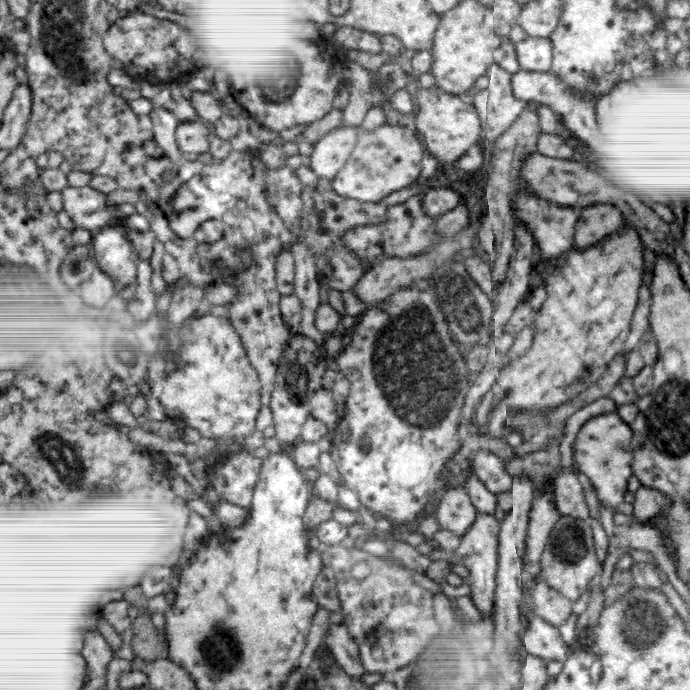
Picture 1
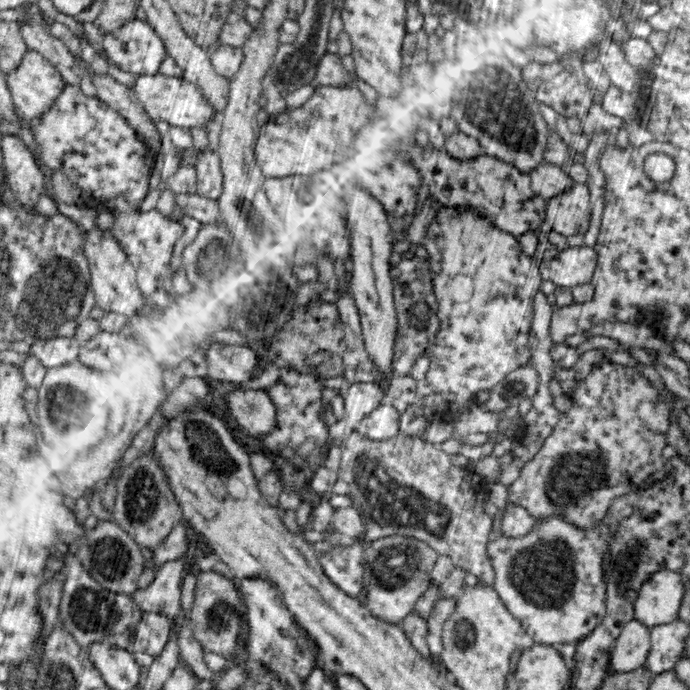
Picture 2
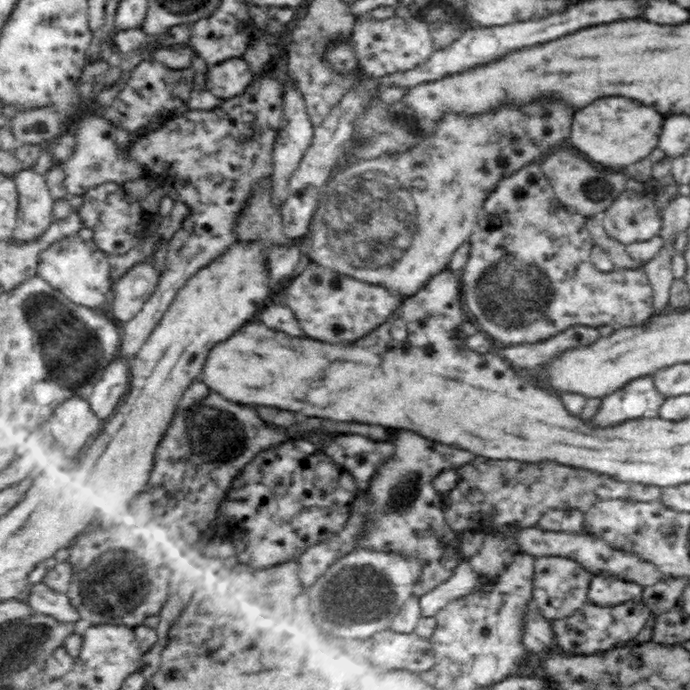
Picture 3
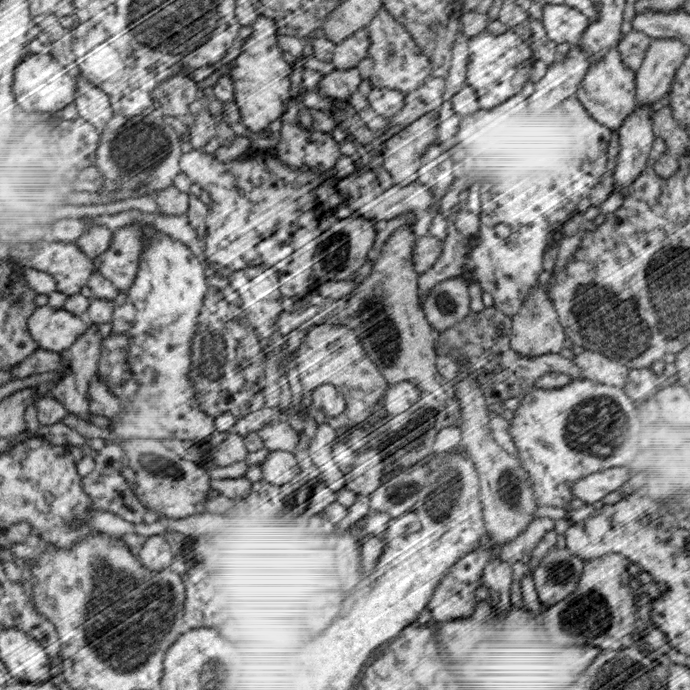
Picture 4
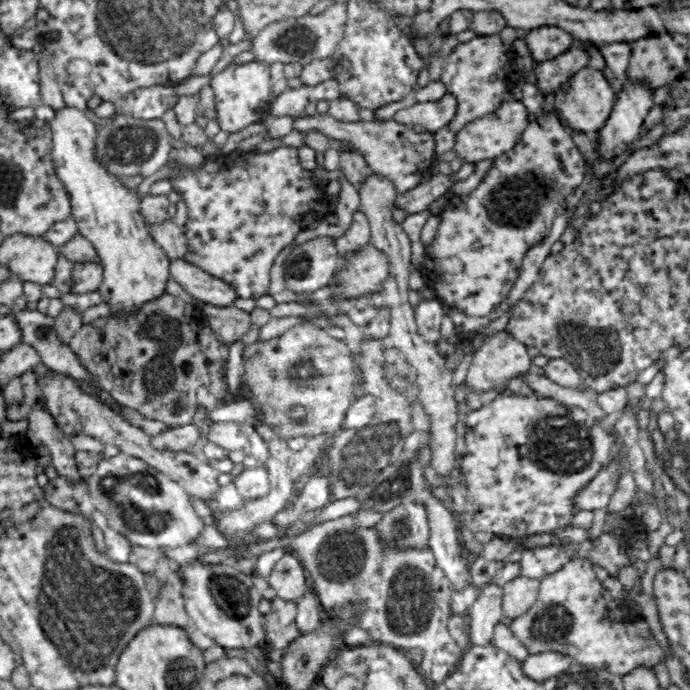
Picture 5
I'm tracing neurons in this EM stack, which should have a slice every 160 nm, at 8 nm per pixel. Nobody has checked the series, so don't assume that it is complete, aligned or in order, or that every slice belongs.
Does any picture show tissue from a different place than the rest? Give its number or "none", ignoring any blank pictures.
3

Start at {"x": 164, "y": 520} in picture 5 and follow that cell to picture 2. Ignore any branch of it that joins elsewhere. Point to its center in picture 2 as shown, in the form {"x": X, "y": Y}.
{"x": 521, "y": 384}

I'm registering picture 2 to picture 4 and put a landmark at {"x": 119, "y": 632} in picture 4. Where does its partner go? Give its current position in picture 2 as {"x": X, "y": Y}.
{"x": 551, "y": 572}

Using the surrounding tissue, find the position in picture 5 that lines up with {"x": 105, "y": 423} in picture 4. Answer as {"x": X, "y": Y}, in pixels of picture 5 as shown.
{"x": 69, "y": 429}

